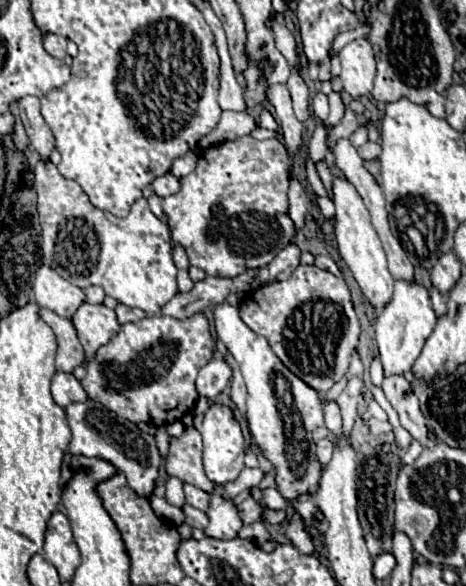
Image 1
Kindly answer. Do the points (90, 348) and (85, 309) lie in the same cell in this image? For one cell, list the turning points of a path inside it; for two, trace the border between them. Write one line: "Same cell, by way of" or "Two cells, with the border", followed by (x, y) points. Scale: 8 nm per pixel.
Same cell, by way of (91, 347)

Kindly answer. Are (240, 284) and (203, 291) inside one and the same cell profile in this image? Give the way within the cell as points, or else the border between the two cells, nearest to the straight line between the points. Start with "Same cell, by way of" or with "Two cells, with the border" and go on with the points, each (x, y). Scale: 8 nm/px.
Same cell, by way of (222, 288)

